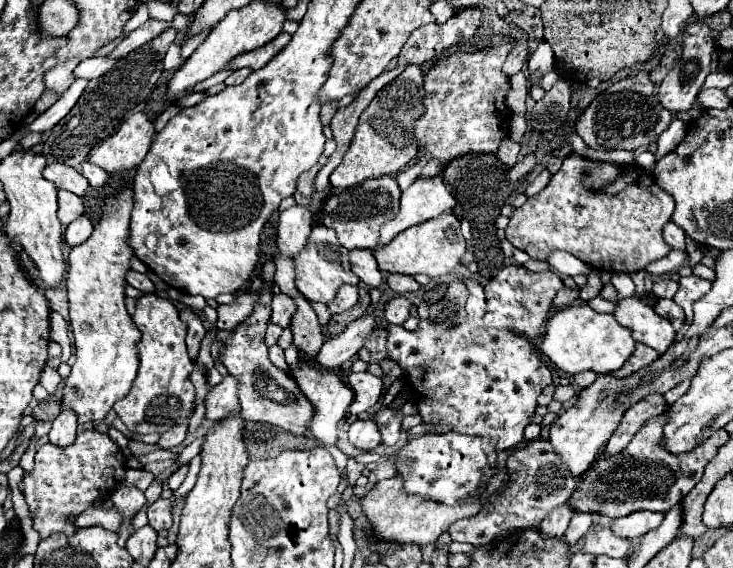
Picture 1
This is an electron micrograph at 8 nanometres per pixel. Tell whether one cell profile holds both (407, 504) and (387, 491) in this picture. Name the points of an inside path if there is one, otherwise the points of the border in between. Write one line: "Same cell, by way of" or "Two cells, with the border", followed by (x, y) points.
Same cell, by way of (396, 501)

